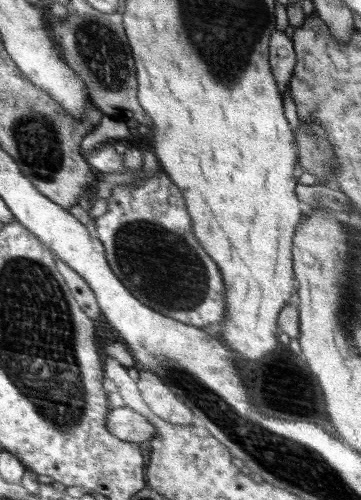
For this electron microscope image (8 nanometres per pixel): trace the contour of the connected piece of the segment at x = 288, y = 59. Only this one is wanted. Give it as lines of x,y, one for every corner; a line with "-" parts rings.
274,29
271,34
268,56
278,90
285,92
288,89
289,80
296,64
293,41
288,38
285,31

